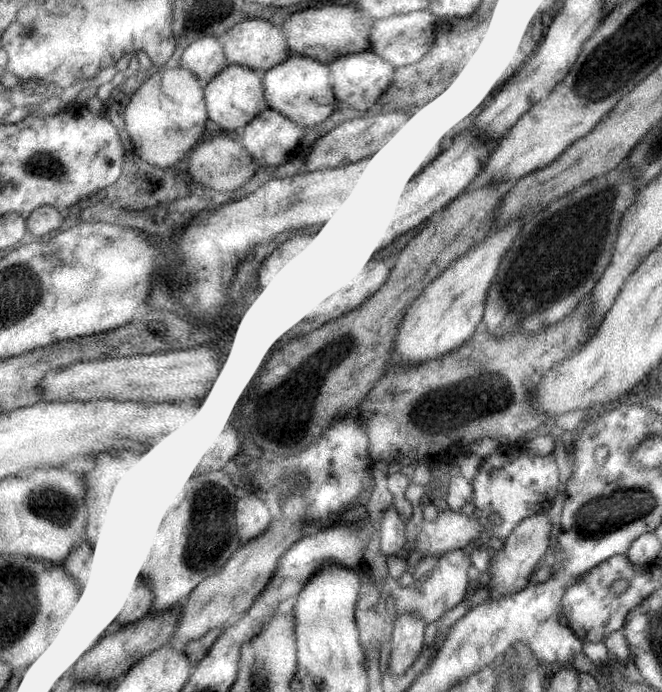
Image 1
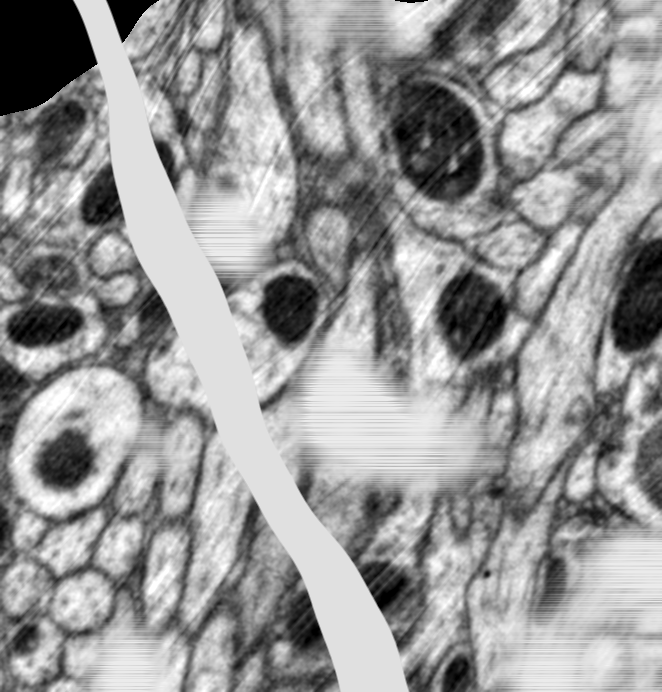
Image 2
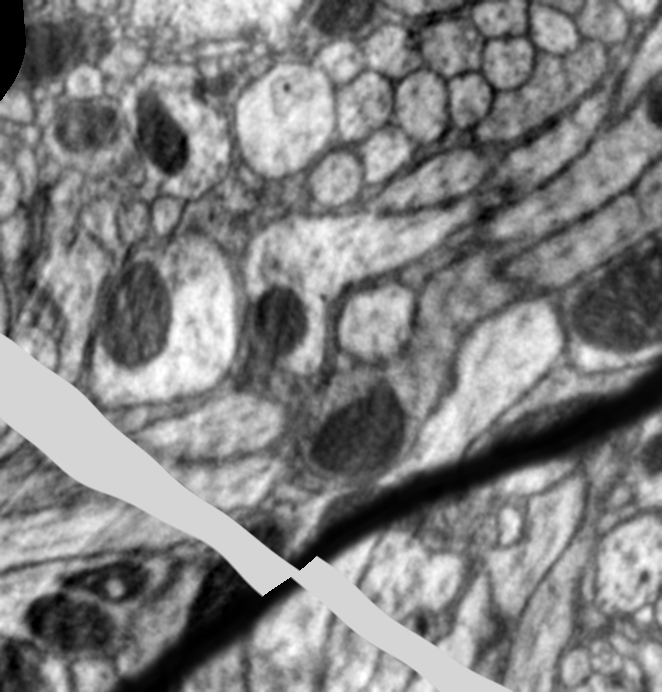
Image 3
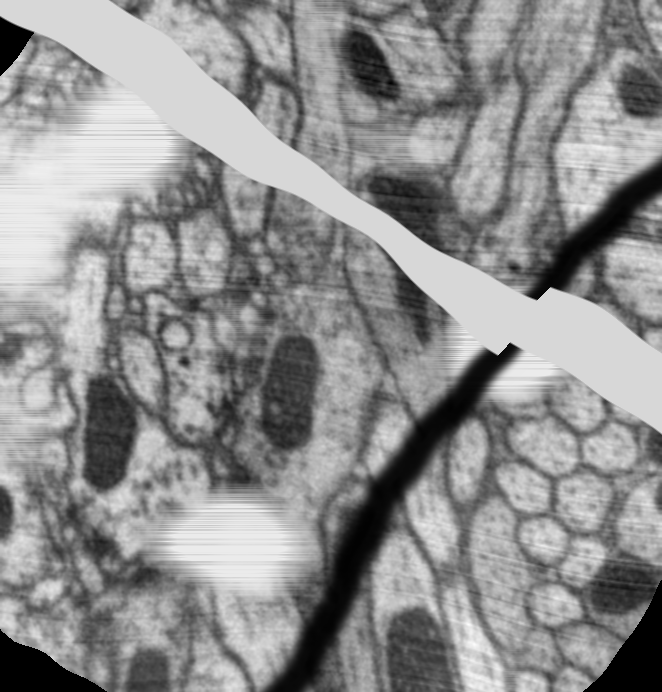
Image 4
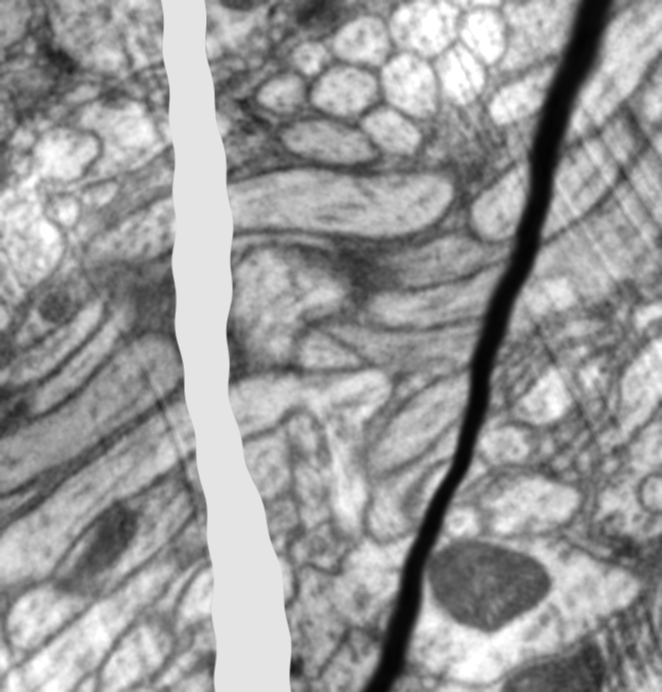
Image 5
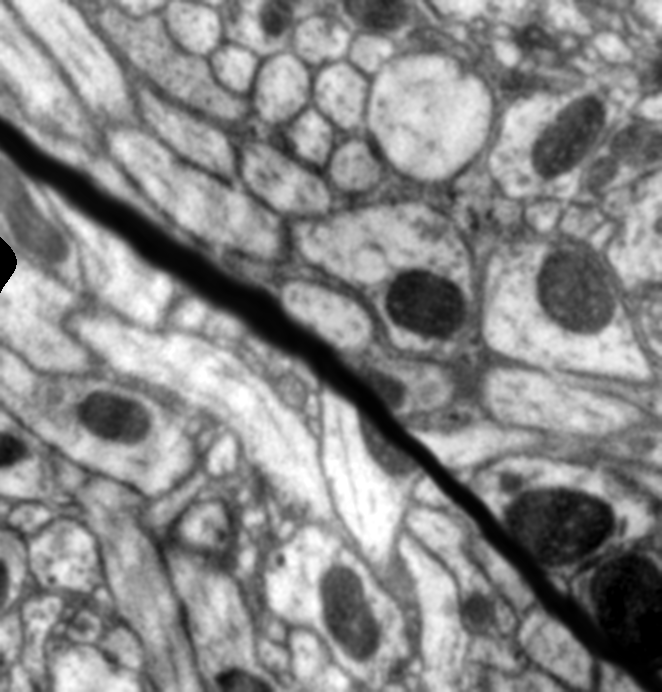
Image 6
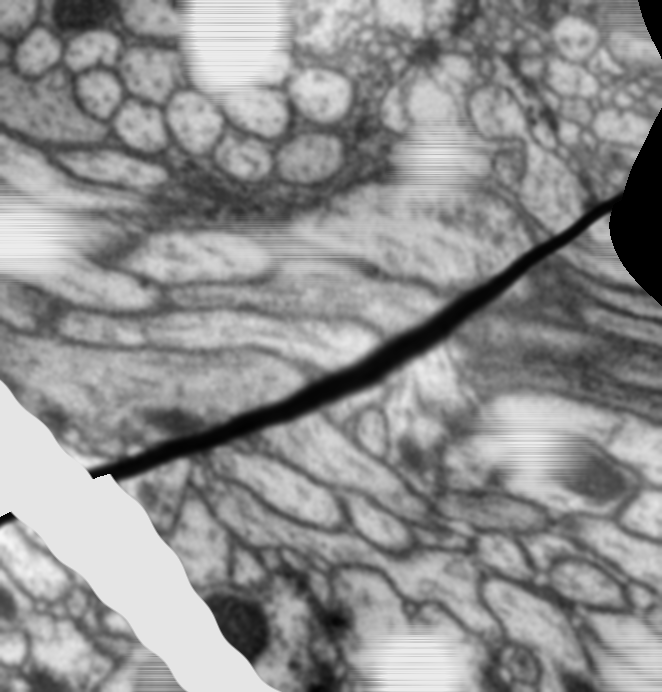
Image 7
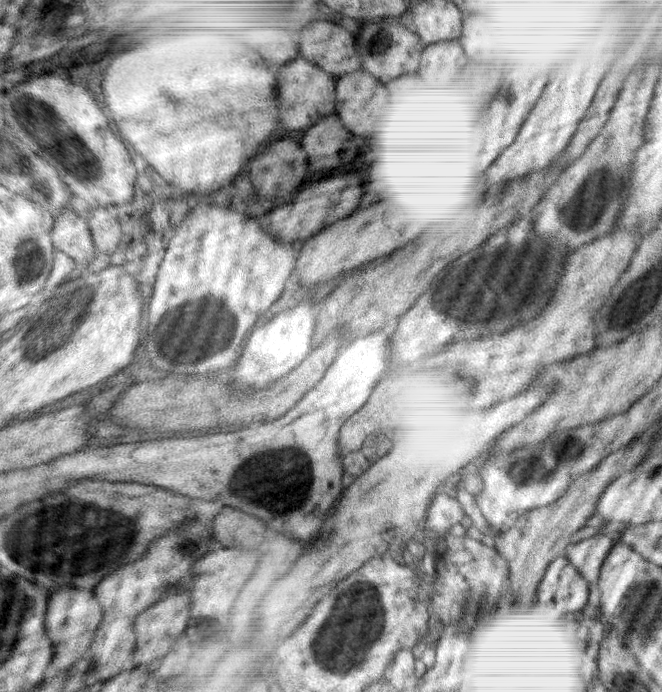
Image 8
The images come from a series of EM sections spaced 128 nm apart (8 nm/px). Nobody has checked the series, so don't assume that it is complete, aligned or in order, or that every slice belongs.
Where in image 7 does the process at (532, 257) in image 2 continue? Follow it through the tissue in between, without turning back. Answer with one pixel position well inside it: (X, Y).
(369, 434)

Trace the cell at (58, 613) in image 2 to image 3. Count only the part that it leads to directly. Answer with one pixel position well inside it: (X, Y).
(423, 106)

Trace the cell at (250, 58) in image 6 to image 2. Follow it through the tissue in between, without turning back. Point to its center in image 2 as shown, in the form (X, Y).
(82, 655)

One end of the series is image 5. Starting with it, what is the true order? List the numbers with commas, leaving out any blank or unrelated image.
5, 7, 4, 1, 3, 6, 8, 2

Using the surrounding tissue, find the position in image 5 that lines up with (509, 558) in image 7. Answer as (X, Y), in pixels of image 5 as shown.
(188, 612)

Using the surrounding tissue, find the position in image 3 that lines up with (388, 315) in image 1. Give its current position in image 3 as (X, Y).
(449, 334)

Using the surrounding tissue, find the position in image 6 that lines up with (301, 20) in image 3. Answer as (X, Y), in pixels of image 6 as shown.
(422, 15)

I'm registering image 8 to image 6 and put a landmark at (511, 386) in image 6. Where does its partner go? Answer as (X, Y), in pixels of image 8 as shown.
(87, 409)

